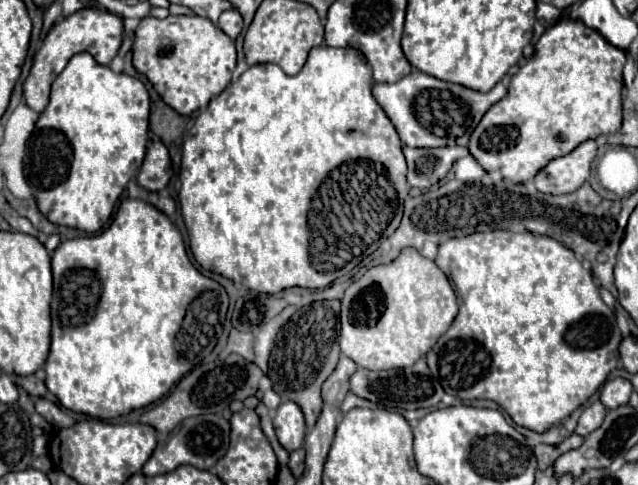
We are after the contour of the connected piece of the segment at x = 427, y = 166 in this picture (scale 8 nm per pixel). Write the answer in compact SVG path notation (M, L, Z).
M403 147L407 159L407 181L411 187L431 187L439 183L451 169L453 161L467 155L465 147L439 147L439 149L411 149Z

